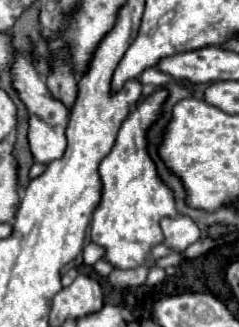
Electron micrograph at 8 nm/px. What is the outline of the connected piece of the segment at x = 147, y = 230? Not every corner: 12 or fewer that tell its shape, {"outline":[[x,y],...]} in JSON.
{"outline":[[168,90],[144,98],[100,164],[92,242],[142,266],[176,216],[148,154]]}

